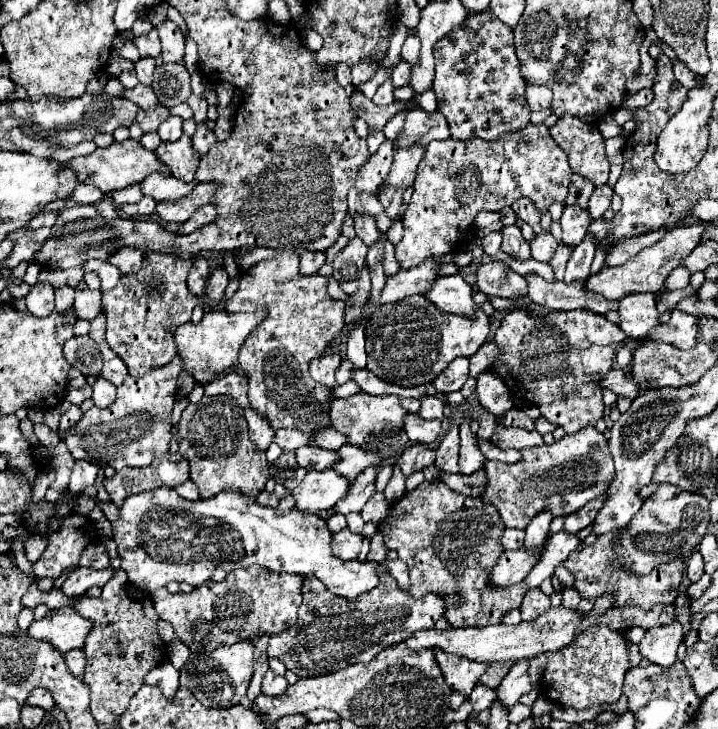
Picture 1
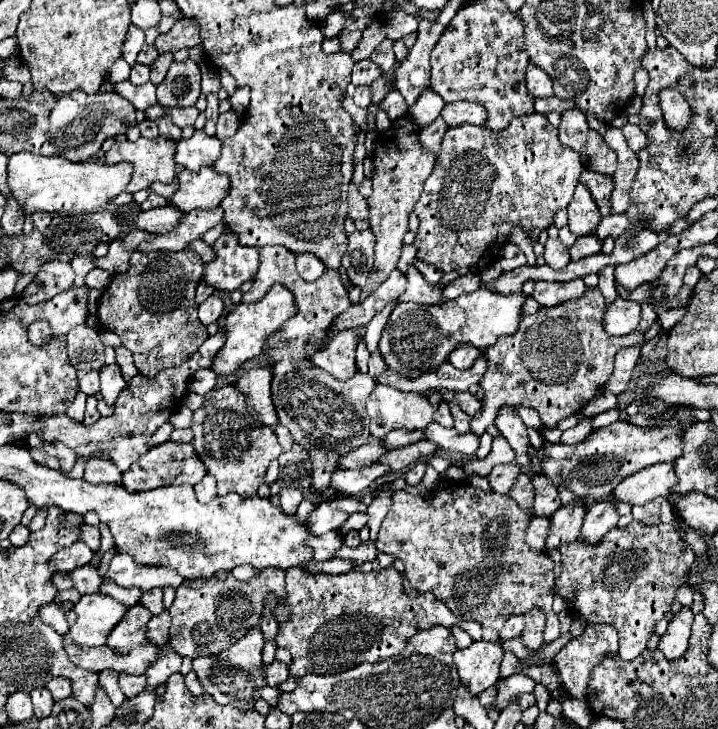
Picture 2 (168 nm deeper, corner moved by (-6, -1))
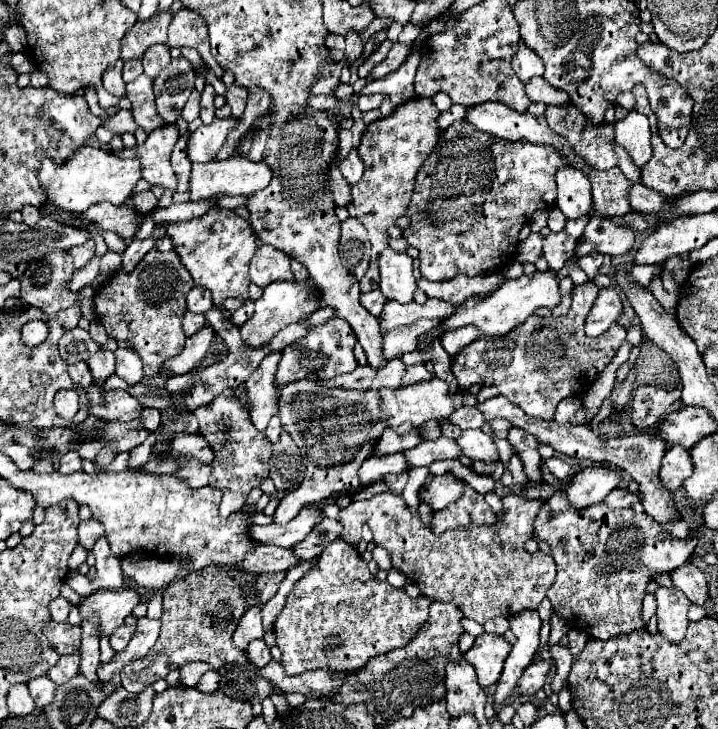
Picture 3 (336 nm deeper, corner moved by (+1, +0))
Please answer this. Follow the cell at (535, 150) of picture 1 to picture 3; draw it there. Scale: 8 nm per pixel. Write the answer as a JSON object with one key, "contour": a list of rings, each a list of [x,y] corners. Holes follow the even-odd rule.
{"contour":[[[456,121],[442,133],[440,145],[426,157],[418,175],[414,197],[406,211],[410,227],[404,229],[404,239],[420,251],[420,271],[428,281],[448,281],[456,275],[476,277],[490,269],[504,271],[516,255],[518,233],[528,223],[534,211],[550,207],[556,201],[556,169],[568,165],[548,145],[532,145],[520,141],[510,145],[488,133],[480,133],[466,121]]]}

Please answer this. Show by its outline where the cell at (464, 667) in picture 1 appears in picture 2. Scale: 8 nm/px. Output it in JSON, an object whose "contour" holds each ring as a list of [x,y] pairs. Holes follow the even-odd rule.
{"contour":[[[473,642],[469,648],[457,650],[453,662],[459,670],[461,684],[471,690],[471,694],[481,694],[499,680],[499,664],[503,660],[503,648],[499,642]]]}

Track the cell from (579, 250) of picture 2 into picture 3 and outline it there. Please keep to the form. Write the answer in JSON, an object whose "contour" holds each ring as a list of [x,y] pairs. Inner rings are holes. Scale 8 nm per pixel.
{"contour":[[[592,217],[588,227],[584,229],[584,241],[576,247],[576,253],[586,255],[598,251],[602,255],[624,255],[634,247],[634,231],[616,221],[608,221],[604,217]]]}

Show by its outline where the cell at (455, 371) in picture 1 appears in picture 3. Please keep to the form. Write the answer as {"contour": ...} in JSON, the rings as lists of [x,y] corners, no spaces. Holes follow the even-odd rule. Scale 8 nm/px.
{"contour":[[[466,325],[464,329],[454,329],[452,333],[444,333],[440,339],[442,339],[442,345],[444,345],[446,353],[450,357],[456,357],[460,353],[460,349],[464,349],[476,337],[480,337],[480,333],[476,333],[476,329],[472,329],[470,325]]]}

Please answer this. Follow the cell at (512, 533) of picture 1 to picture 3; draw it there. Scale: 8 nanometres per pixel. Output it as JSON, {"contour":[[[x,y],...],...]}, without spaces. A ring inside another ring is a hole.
{"contour":[[[540,461],[540,471],[544,473],[544,483],[552,485],[554,489],[554,495],[546,501],[534,523],[534,533],[550,545],[557,565],[556,583],[546,593],[554,607],[554,613],[572,627],[582,629],[588,637],[602,641],[608,637],[630,633],[634,629],[642,629],[644,621],[640,615],[648,581],[654,573],[668,573],[670,569],[684,565],[698,545],[696,533],[692,531],[690,539],[672,539],[668,533],[662,531],[660,523],[648,517],[648,513],[634,513],[632,509],[608,509],[604,503],[590,505],[588,509],[572,509],[562,489],[562,481],[544,467],[544,461]]]}

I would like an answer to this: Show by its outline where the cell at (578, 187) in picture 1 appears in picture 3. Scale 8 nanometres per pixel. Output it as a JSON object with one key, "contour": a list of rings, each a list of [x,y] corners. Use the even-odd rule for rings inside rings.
{"contour":[[[618,167],[610,171],[592,171],[588,173],[588,179],[592,183],[592,201],[596,215],[612,219],[632,211],[632,207],[628,205],[630,181]]]}

